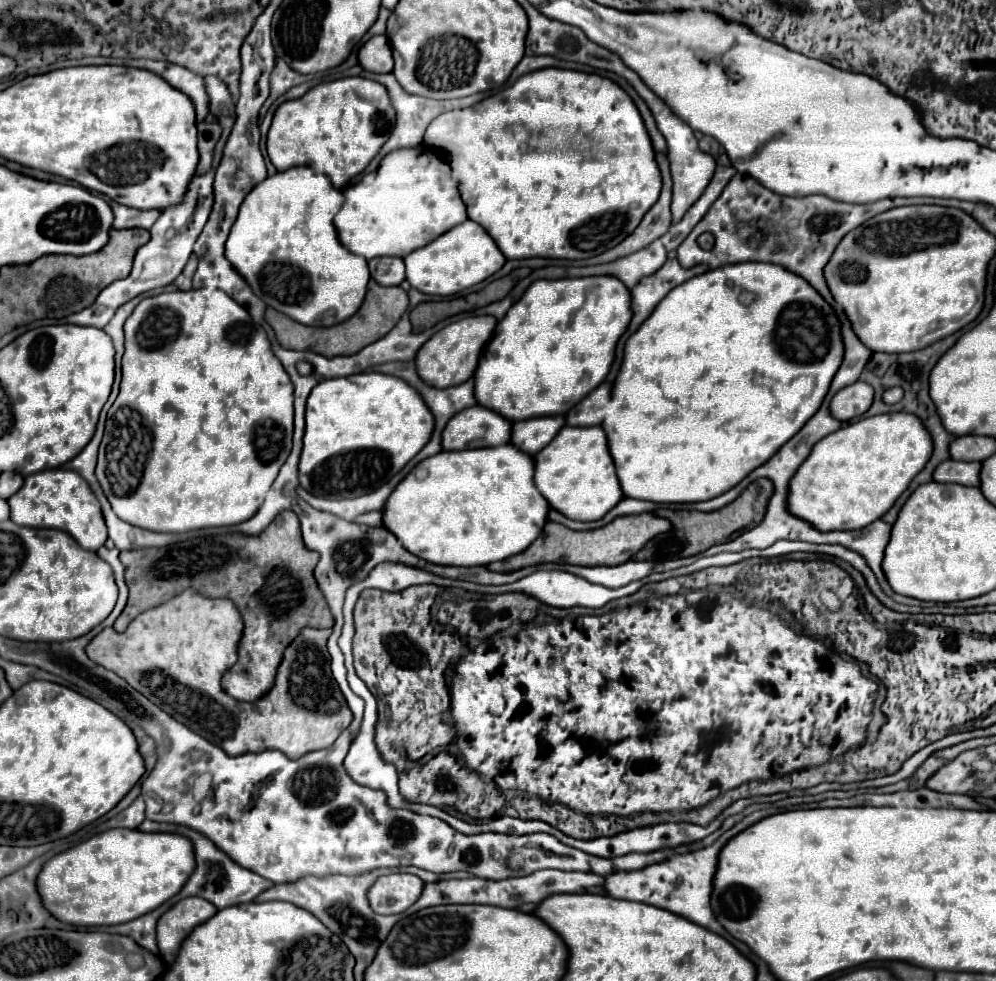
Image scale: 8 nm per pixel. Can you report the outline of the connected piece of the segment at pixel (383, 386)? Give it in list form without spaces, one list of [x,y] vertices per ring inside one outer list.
[[[371,371],[321,381],[307,399],[299,485],[323,499],[367,495],[399,473],[423,449],[431,433],[431,411],[403,379]]]

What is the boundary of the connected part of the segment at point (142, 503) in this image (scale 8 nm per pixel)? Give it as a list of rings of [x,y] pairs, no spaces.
[[[191,289],[191,291],[173,291],[161,293],[155,297],[143,299],[135,311],[125,321],[125,355],[123,355],[123,379],[121,391],[115,403],[109,409],[105,435],[99,447],[97,461],[97,481],[105,497],[109,499],[113,511],[133,523],[137,527],[159,531],[159,533],[181,533],[201,527],[221,527],[243,523],[243,519],[251,519],[261,507],[267,489],[275,481],[279,467],[285,463],[291,451],[293,437],[293,385],[289,375],[283,371],[283,365],[271,351],[271,343],[261,325],[257,325],[247,309],[235,303],[227,293],[219,289]]]

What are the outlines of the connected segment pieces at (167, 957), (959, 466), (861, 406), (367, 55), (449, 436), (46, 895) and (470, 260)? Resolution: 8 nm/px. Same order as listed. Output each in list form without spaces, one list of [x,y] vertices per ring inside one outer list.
[[[185,897],[177,901],[169,911],[165,911],[157,923],[157,943],[161,959],[171,963],[183,939],[201,923],[217,913],[217,907],[203,897]]]
[[[947,459],[935,469],[933,481],[979,487],[979,463],[965,463],[965,461]]]
[[[857,381],[833,395],[829,403],[829,411],[835,419],[847,423],[853,417],[863,415],[871,407],[871,401],[873,401],[873,387],[863,381]]]
[[[385,35],[371,37],[359,49],[359,63],[365,71],[371,71],[371,73],[393,71],[393,55],[389,47],[389,39]]]
[[[475,405],[447,421],[441,433],[441,447],[445,451],[497,447],[509,443],[509,431],[511,423],[507,419],[495,415],[491,409]]]
[[[109,829],[51,857],[39,873],[43,907],[69,925],[109,927],[133,921],[179,893],[195,859],[191,841],[173,833]]]
[[[471,219],[459,223],[455,229],[443,233],[431,245],[425,245],[411,255],[405,257],[407,267],[407,281],[411,287],[425,293],[429,289],[431,295],[455,295],[467,287],[481,283],[483,279],[491,277],[505,265],[505,257],[495,245],[495,241]]]

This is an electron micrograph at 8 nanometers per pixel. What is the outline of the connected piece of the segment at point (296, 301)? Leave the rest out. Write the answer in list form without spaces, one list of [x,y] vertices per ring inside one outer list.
[[[291,167],[273,177],[267,177],[245,197],[239,217],[231,227],[229,239],[225,243],[225,257],[235,267],[235,271],[247,279],[249,287],[259,299],[269,307],[285,313],[287,317],[299,319],[317,319],[317,321],[299,321],[305,325],[331,327],[357,313],[365,299],[369,283],[367,259],[347,251],[339,239],[333,225],[333,217],[343,205],[343,193],[333,187],[333,183],[323,173],[311,171],[311,167]]]

